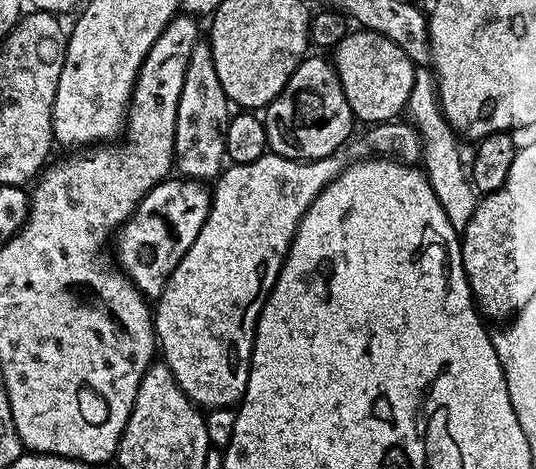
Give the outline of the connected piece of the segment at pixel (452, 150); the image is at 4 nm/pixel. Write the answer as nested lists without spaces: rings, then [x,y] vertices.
[[[417,70],[414,87],[410,89],[410,99],[406,101],[404,110],[407,122],[411,123],[412,128],[420,135],[422,167],[428,176],[428,184],[434,189],[434,197],[438,197],[438,205],[442,205],[442,213],[450,217],[450,225],[454,225],[456,232],[463,232],[476,209],[478,192],[472,186],[469,172],[466,170],[466,159],[460,156],[461,140],[440,109],[436,79],[431,70]]]

